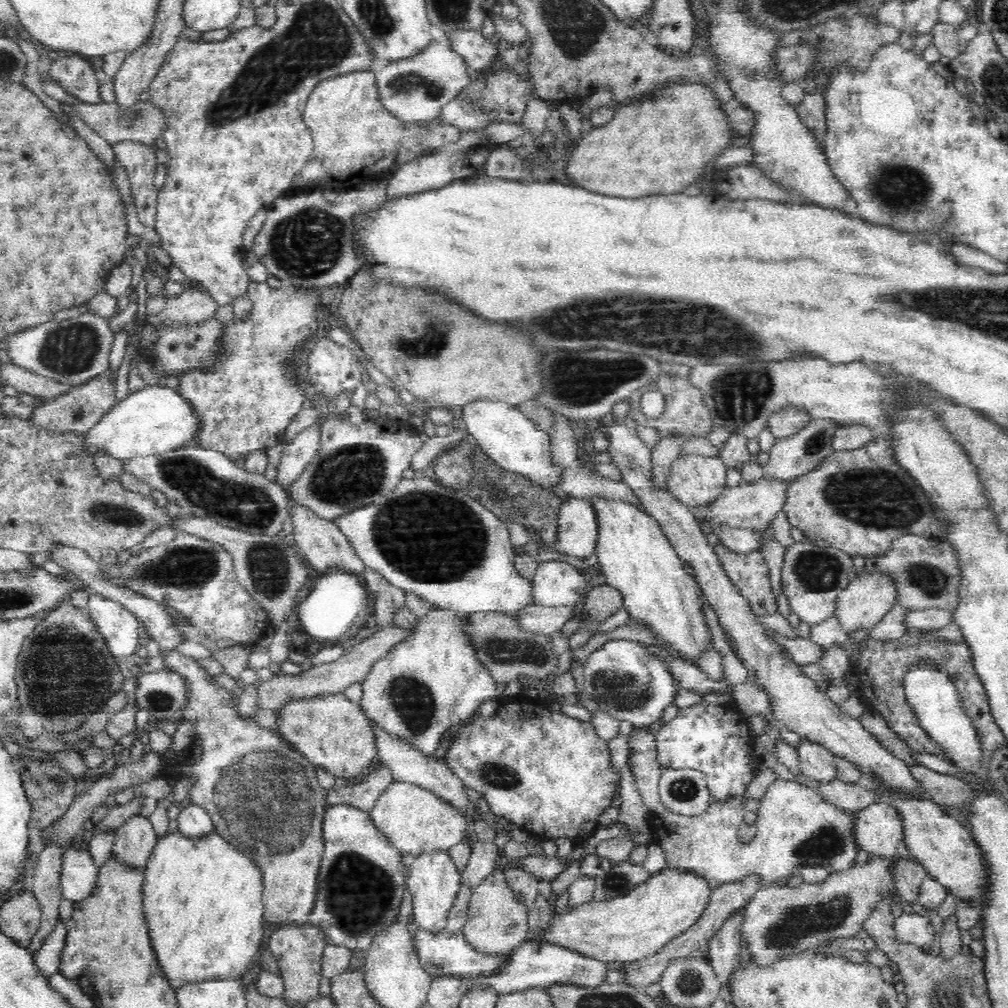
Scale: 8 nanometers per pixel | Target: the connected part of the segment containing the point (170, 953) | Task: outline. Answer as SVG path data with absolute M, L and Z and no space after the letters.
M216 830L207 837L194 840L182 836L179 832L161 837L155 843L154 854L148 859L145 866L145 881L142 889L143 911L148 925L150 940L156 958L162 970L165 971L166 978L169 979L173 987L181 987L185 983L206 982L211 979L233 979L240 981L246 970L250 970L254 962L254 954L258 952L264 936L264 928L267 925L263 914L263 886L262 871L256 863L249 858L249 854L237 851L237 848L223 839Z

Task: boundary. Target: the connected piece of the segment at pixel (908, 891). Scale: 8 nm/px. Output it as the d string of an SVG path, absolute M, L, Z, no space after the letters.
M898 860L892 866L892 875L897 896L906 902L916 902L927 870L916 860Z

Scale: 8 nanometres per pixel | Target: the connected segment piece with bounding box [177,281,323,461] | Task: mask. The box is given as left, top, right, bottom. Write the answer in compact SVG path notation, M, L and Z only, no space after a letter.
M250 282L246 295L252 301L252 308L246 318L234 319L226 326L220 340L224 349L221 361L208 371L192 369L179 378L178 393L196 408L201 421L200 432L192 445L217 450L235 461L244 459L252 451L266 451L284 442L285 432L304 402L302 388L296 384L296 370L290 368L288 358L294 358L296 350L312 338L316 328L323 327L323 324L316 324L316 300L308 296L308 292L310 290L298 290L292 286L275 290L267 283Z

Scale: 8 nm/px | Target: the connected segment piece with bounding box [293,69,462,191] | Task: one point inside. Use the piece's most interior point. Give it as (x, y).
(356, 140)

